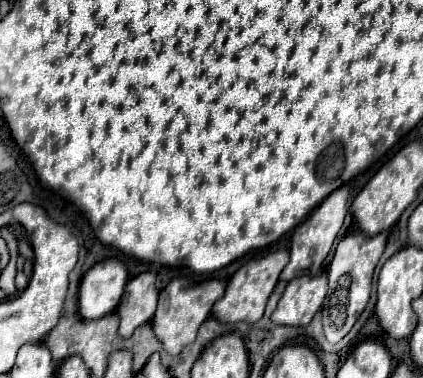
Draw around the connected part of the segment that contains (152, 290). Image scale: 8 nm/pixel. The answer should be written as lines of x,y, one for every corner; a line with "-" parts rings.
146,271
130,279
124,289
122,301
118,305
118,315
120,315
118,333
122,337
130,337
138,325
148,323
156,311
156,301
158,301
158,289
154,273

